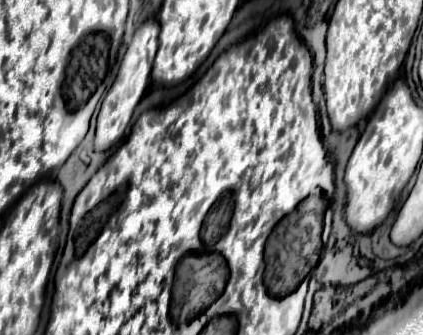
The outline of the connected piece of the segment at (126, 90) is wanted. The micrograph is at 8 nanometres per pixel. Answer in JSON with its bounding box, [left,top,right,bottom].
[94,18,160,150]

